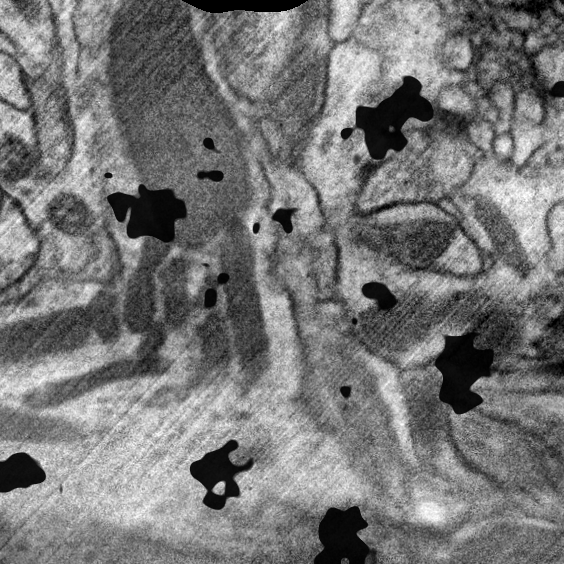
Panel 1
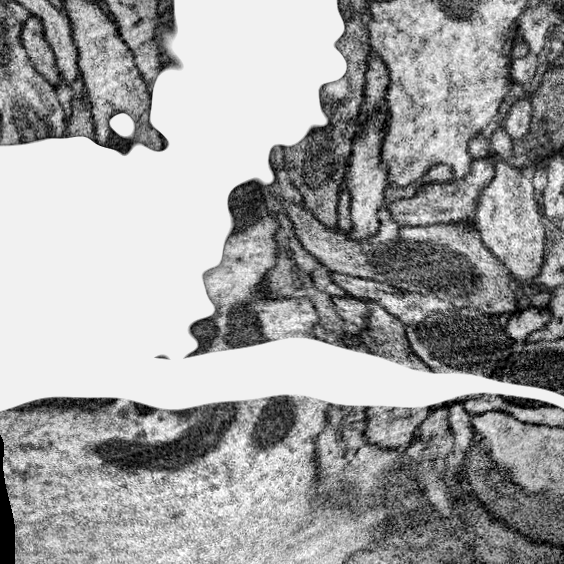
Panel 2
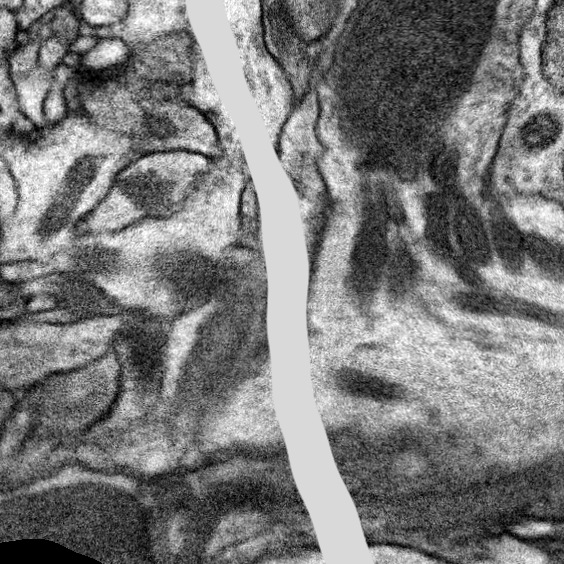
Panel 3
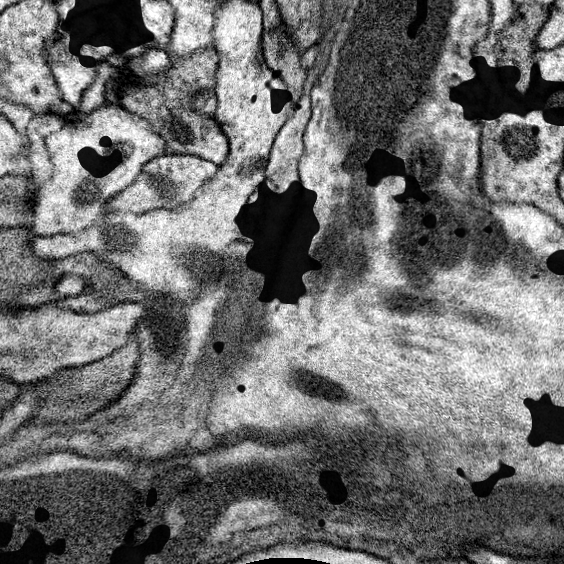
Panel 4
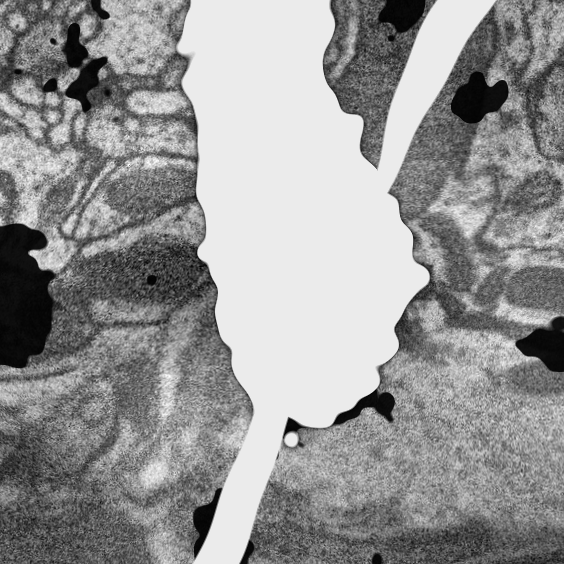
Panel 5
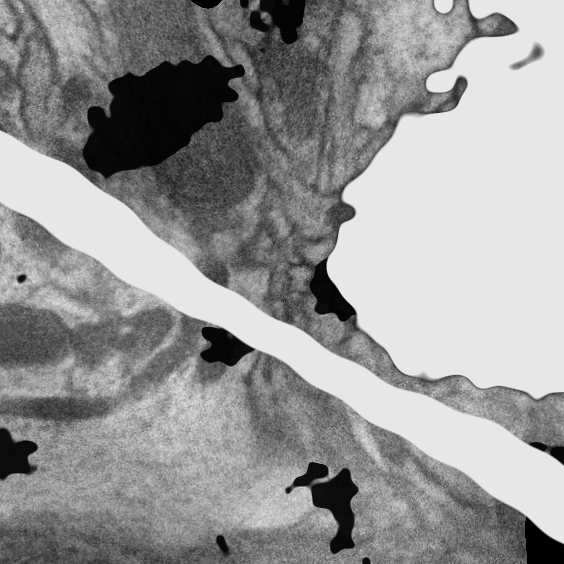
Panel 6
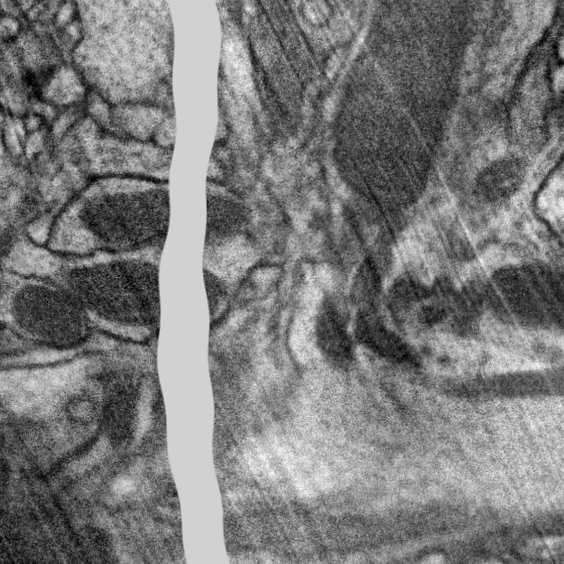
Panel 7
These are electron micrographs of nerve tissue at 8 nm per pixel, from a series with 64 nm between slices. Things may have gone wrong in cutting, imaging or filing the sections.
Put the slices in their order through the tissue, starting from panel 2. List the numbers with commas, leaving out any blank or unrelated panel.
2, 6, 7, 5, 1, 3, 4

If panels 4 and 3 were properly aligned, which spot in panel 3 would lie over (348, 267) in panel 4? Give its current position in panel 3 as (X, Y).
(397, 264)

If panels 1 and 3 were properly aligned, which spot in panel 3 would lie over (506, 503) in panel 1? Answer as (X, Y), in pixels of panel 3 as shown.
(75, 460)

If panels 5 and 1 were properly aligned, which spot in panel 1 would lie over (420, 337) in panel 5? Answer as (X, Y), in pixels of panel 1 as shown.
(189, 375)

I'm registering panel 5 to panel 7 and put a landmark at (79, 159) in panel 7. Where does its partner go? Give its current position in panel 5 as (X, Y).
(104, 145)

